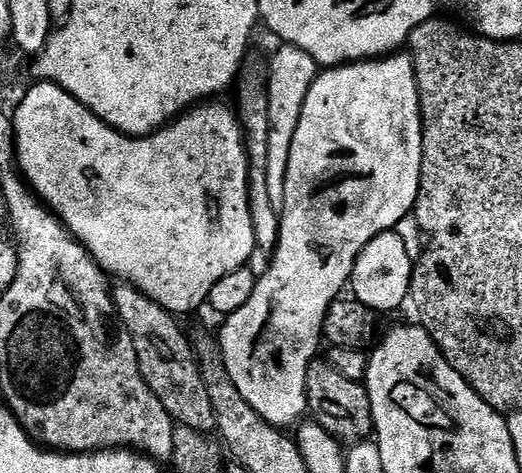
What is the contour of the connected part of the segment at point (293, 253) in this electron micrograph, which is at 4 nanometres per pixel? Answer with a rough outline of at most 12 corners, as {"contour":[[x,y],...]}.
{"contour":[[396,51],[327,67],[279,242],[217,333],[276,429],[364,247],[415,208],[423,116]]}

